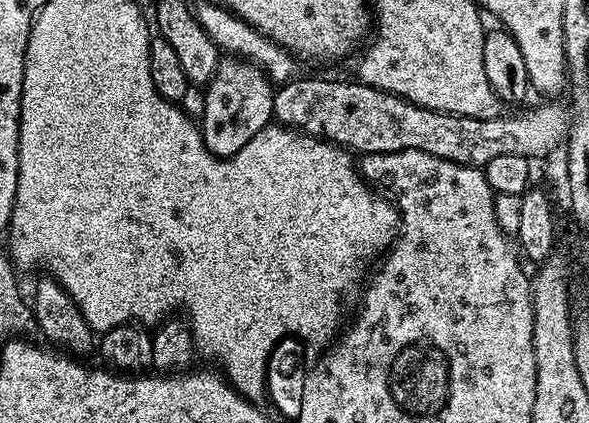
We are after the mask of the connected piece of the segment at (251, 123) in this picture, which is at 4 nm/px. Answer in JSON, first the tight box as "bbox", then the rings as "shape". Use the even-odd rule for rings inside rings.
{"bbox":[200,55,275,158],"shape":[[[229,55],[223,56],[216,67],[216,75],[212,75],[212,79],[205,84],[204,92],[206,92],[206,98],[202,101],[200,128],[204,143],[208,151],[212,151],[212,155],[220,158],[236,155],[236,151],[240,151],[240,147],[244,147],[244,143],[248,143],[252,135],[256,135],[263,127],[271,124],[274,115],[275,86],[261,69],[241,59],[235,59]]]}

